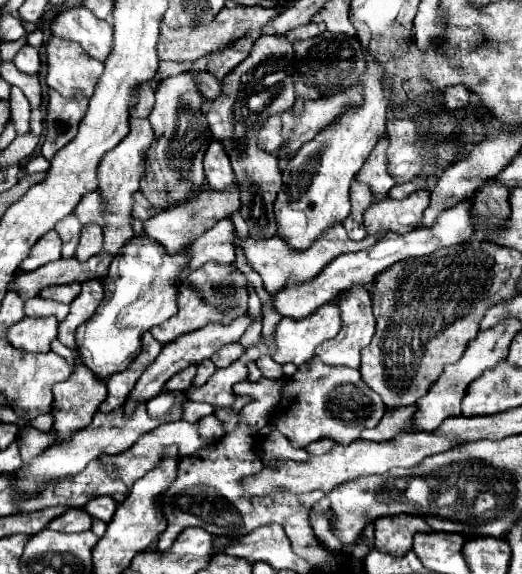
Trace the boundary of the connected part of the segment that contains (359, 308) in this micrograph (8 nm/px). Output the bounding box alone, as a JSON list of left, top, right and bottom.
[314,287,376,367]

